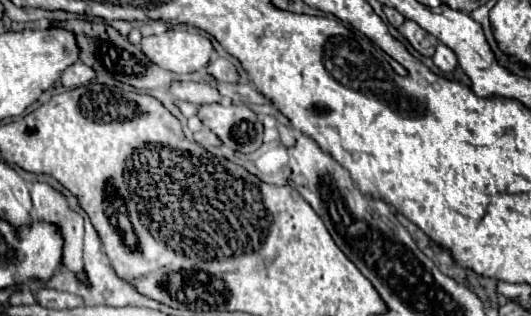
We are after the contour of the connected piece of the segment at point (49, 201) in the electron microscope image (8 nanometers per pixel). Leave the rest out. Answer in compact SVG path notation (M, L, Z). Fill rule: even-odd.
M34 182L30 186L34 214L38 220L52 222L60 226L60 232L64 236L64 256L62 262L68 270L76 272L80 278L82 274L82 236L84 236L84 220L80 214L76 214L66 196L52 188L48 182Z

